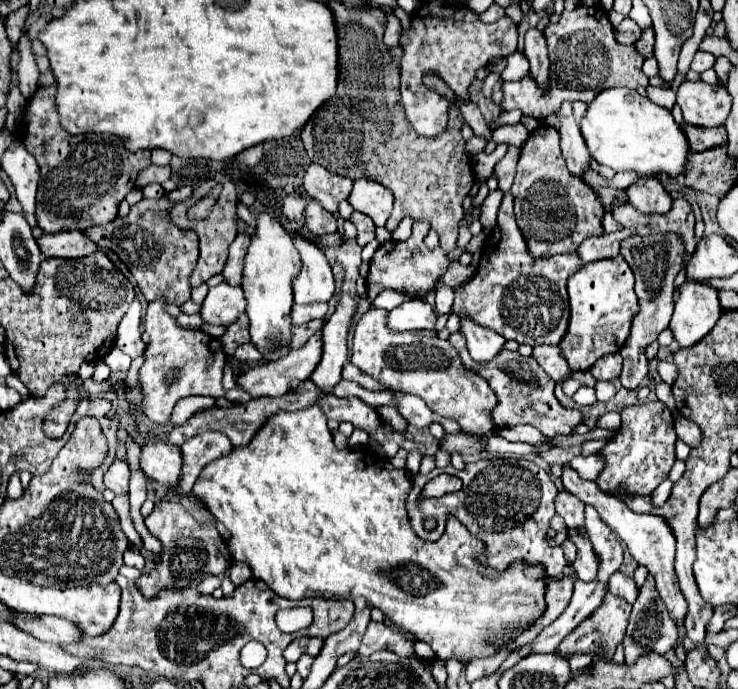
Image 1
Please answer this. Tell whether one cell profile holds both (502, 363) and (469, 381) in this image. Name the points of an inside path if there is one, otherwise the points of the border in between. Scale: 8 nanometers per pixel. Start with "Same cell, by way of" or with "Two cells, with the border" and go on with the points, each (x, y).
Two cells, with the border (452, 346), (459, 353), (464, 367), (476, 372), (481, 378), (488, 381), (492, 391), (497, 395), (497, 405), (491, 410), (491, 415)

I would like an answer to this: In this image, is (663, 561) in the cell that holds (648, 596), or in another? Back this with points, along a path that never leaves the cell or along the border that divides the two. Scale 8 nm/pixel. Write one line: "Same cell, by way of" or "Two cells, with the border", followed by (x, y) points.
Two cells, with the border (656, 584), (657, 592), (659, 592), (660, 597), (664, 600), (664, 603), (668, 605), (669, 612), (672, 613), (672, 617), (676, 620), (679, 638)

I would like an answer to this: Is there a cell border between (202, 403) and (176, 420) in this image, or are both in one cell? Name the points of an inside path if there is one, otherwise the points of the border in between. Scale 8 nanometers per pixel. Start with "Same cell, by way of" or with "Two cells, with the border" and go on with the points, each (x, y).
Same cell, by way of (179, 417)

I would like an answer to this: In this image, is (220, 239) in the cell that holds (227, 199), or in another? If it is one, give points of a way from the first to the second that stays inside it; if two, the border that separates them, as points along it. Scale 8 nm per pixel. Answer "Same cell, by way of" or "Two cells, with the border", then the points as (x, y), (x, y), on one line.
Same cell, by way of (228, 219)

